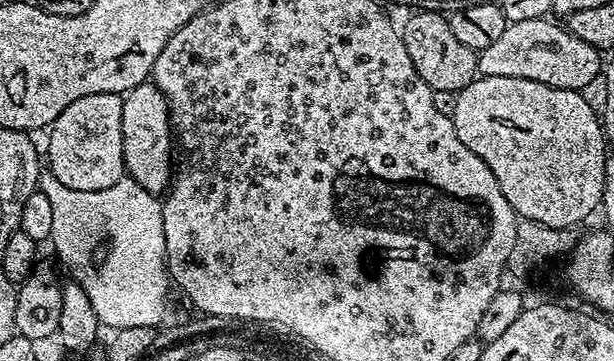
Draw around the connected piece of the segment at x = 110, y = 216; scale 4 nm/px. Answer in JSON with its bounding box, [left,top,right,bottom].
[40,174,162,326]

